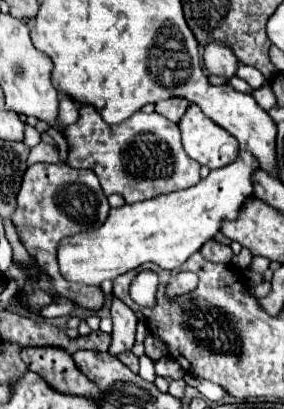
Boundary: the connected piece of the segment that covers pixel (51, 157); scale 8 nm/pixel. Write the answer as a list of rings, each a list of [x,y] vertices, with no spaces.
[[[39,143],[37,147],[31,149],[27,163],[29,165],[35,165],[35,163],[59,163],[59,153],[55,151],[55,147],[51,147],[47,143]]]

